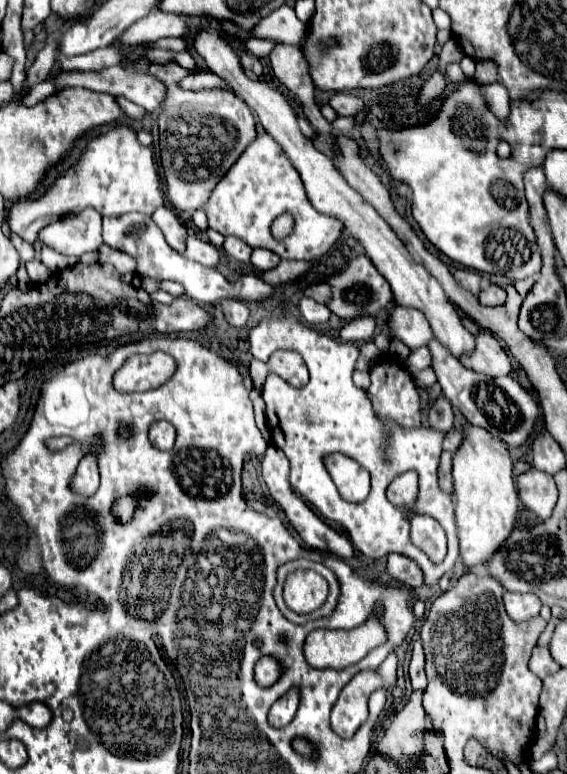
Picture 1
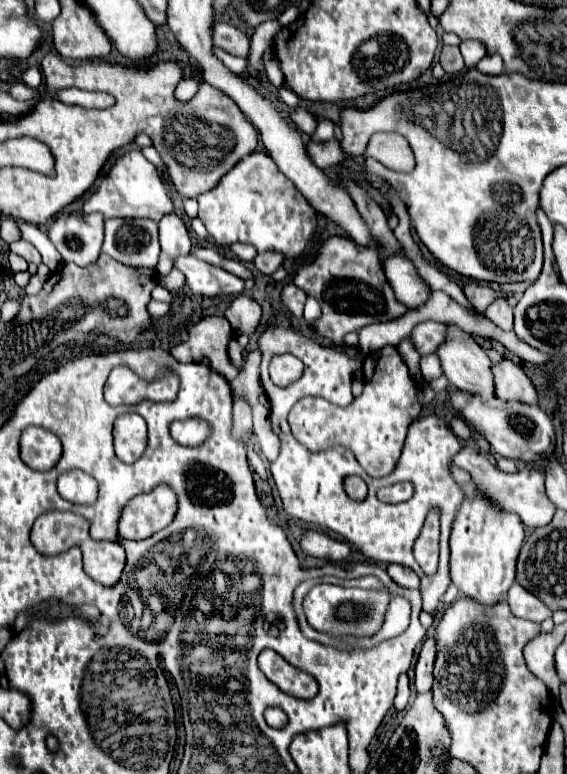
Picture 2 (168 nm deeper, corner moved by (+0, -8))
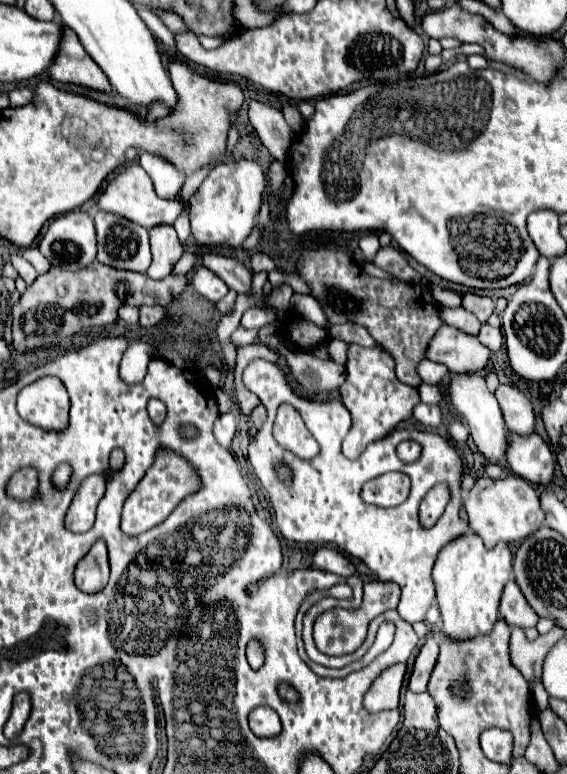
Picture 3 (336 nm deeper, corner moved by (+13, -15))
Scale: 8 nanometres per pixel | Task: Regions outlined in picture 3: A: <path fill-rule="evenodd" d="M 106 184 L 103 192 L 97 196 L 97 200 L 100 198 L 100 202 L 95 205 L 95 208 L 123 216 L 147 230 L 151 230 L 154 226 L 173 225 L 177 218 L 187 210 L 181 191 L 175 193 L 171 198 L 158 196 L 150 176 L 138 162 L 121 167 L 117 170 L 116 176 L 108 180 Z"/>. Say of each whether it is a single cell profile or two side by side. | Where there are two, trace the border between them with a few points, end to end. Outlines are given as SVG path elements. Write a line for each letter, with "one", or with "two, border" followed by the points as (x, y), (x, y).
A: one

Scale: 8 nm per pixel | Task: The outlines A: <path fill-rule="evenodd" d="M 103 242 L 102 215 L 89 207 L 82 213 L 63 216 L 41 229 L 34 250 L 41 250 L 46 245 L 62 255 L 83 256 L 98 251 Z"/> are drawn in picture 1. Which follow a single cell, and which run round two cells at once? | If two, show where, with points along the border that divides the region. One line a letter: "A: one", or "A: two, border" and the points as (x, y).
A: one

